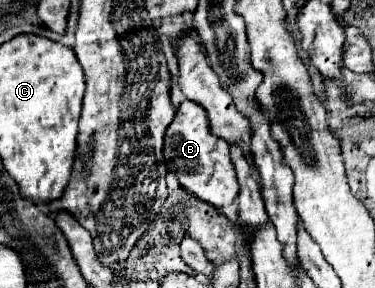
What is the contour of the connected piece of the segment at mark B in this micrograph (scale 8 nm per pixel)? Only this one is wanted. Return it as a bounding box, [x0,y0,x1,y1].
[163,100,239,208]

